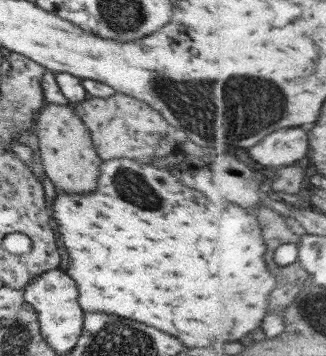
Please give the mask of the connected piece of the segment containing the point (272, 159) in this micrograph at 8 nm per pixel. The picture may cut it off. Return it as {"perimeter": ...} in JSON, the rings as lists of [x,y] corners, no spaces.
{"perimeter":[[[284,128],[274,132],[264,142],[251,148],[252,156],[266,164],[286,168],[294,166],[298,160],[310,154],[310,132],[304,128]]]}

